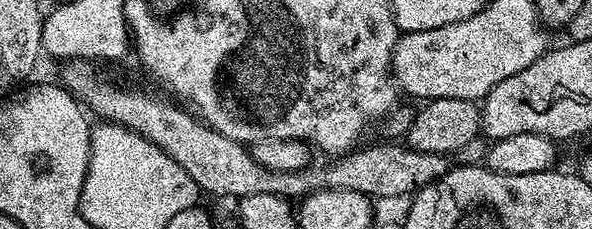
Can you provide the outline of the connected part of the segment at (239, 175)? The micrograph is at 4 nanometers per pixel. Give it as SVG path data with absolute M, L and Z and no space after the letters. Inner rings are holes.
M70 60L63 66L66 67L62 70L61 85L91 115L99 114L99 119L114 122L118 126L129 126L140 136L156 143L188 172L188 176L192 176L199 191L206 193L207 190L210 196L220 194L240 200L256 192L272 192L282 198L301 200L308 194L315 194L317 190L355 190L371 200L402 198L405 194L413 195L430 182L438 181L452 169L451 159L447 155L419 152L406 144L386 144L390 146L363 145L333 160L326 160L323 166L311 164L304 170L269 170L254 159L253 153L243 143L216 132L189 109L173 101L161 102L158 98L149 98L126 86L101 82L98 70L94 67L97 65L93 61Z

